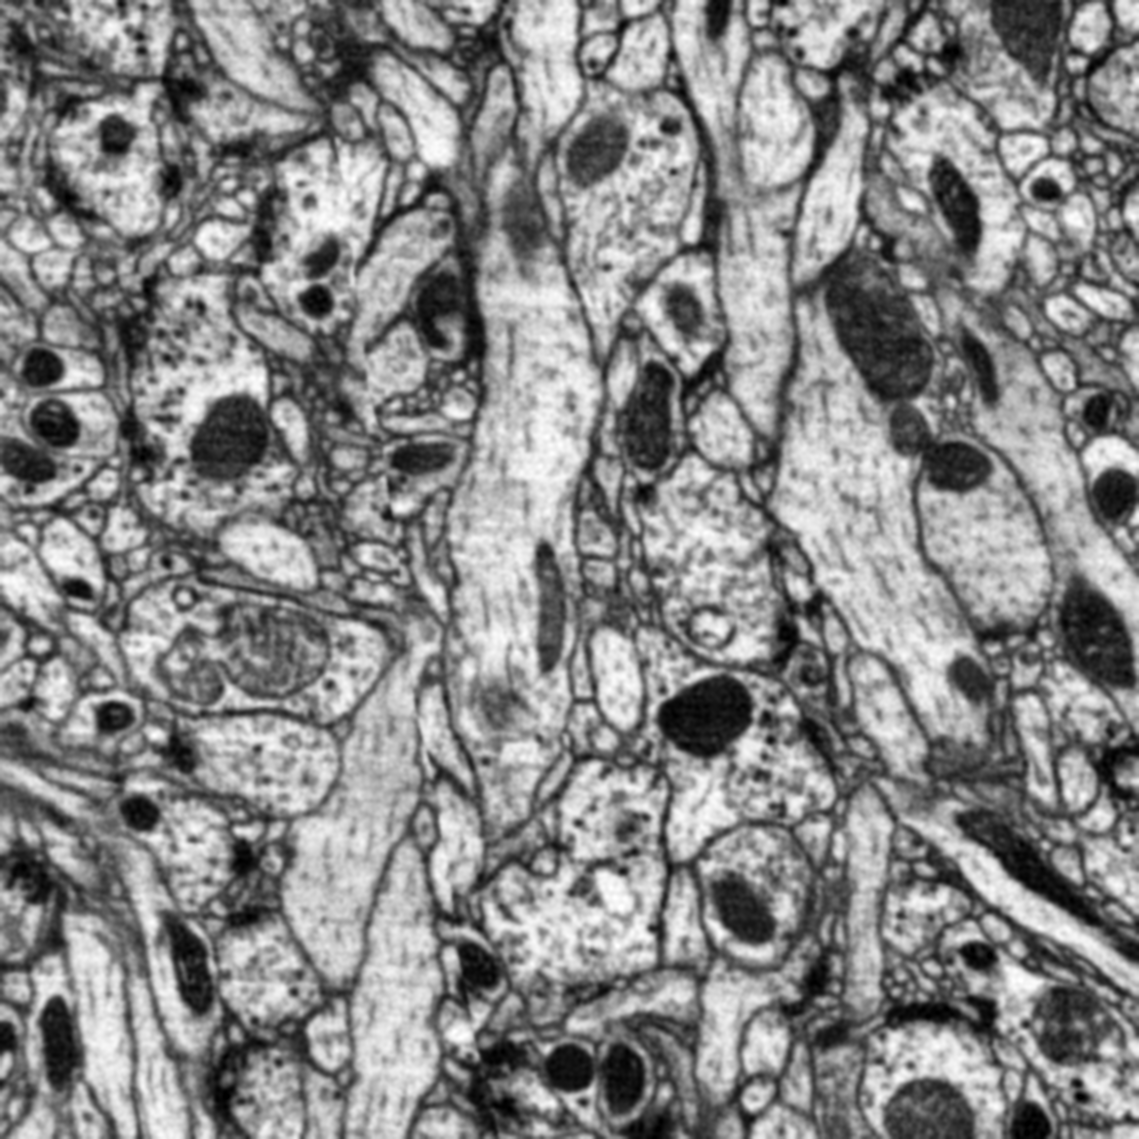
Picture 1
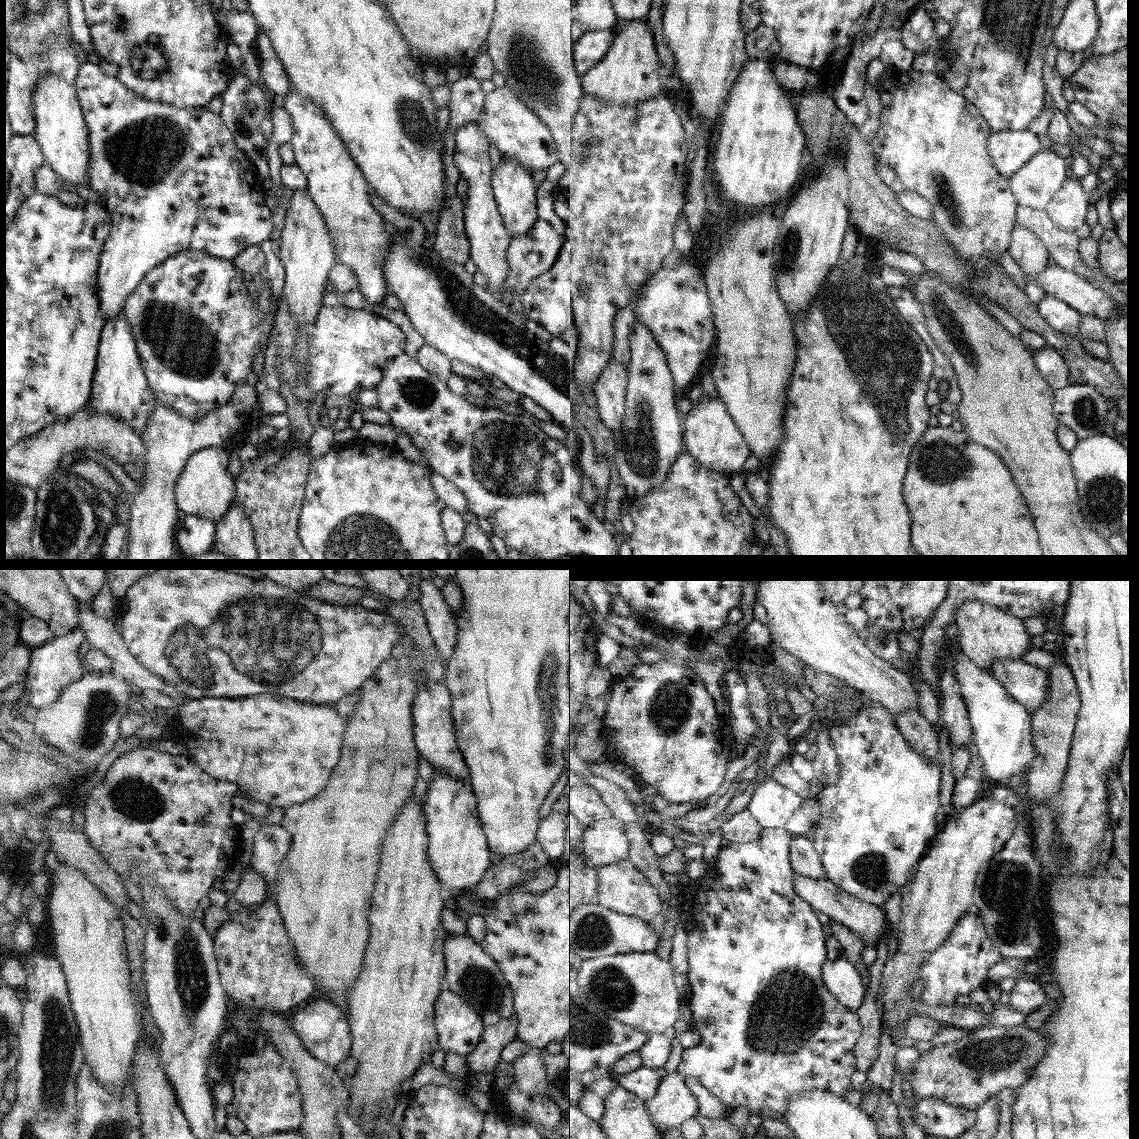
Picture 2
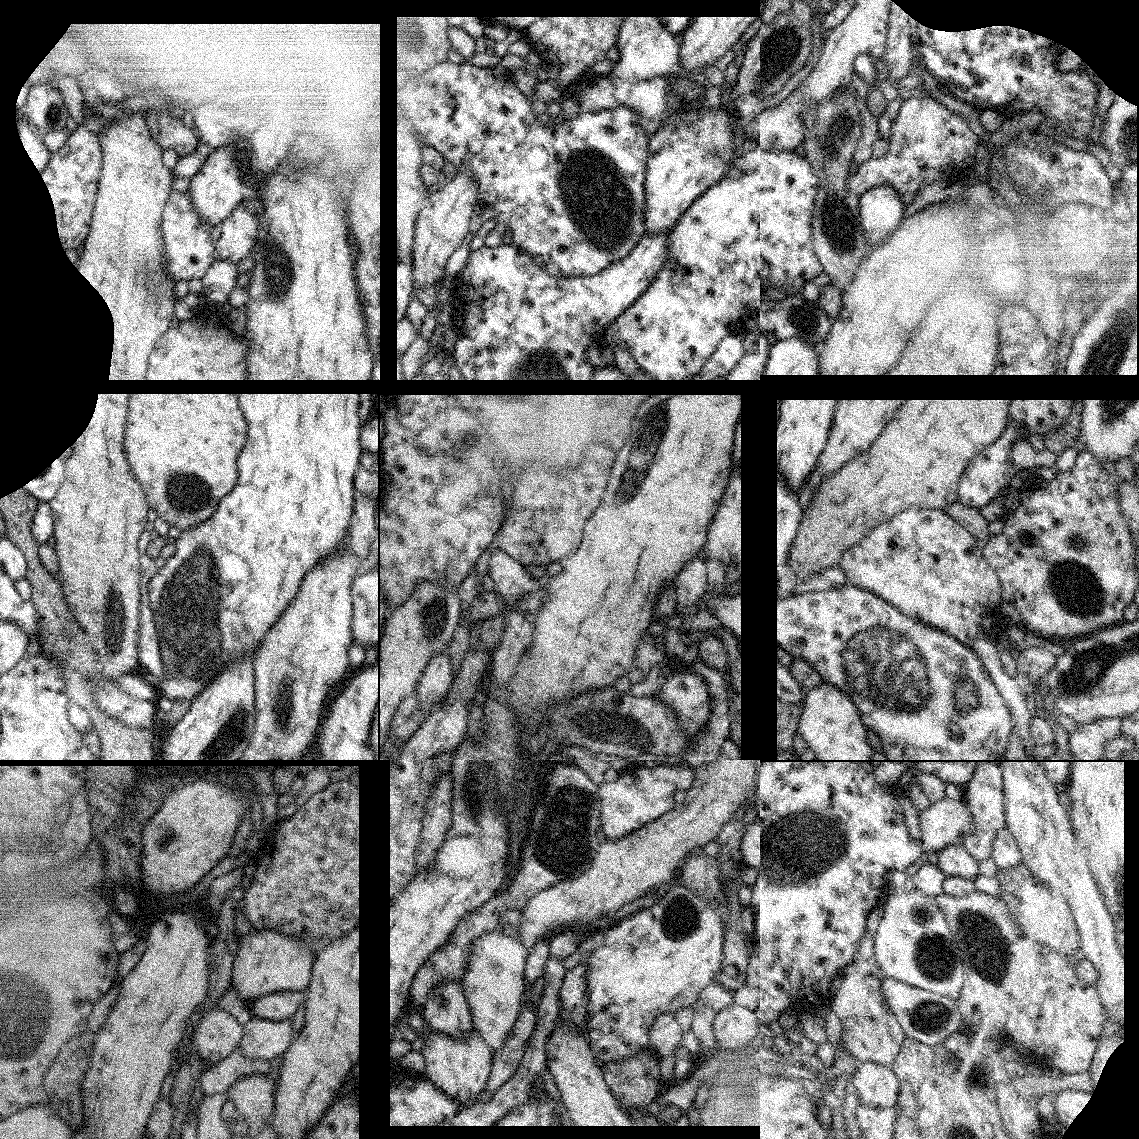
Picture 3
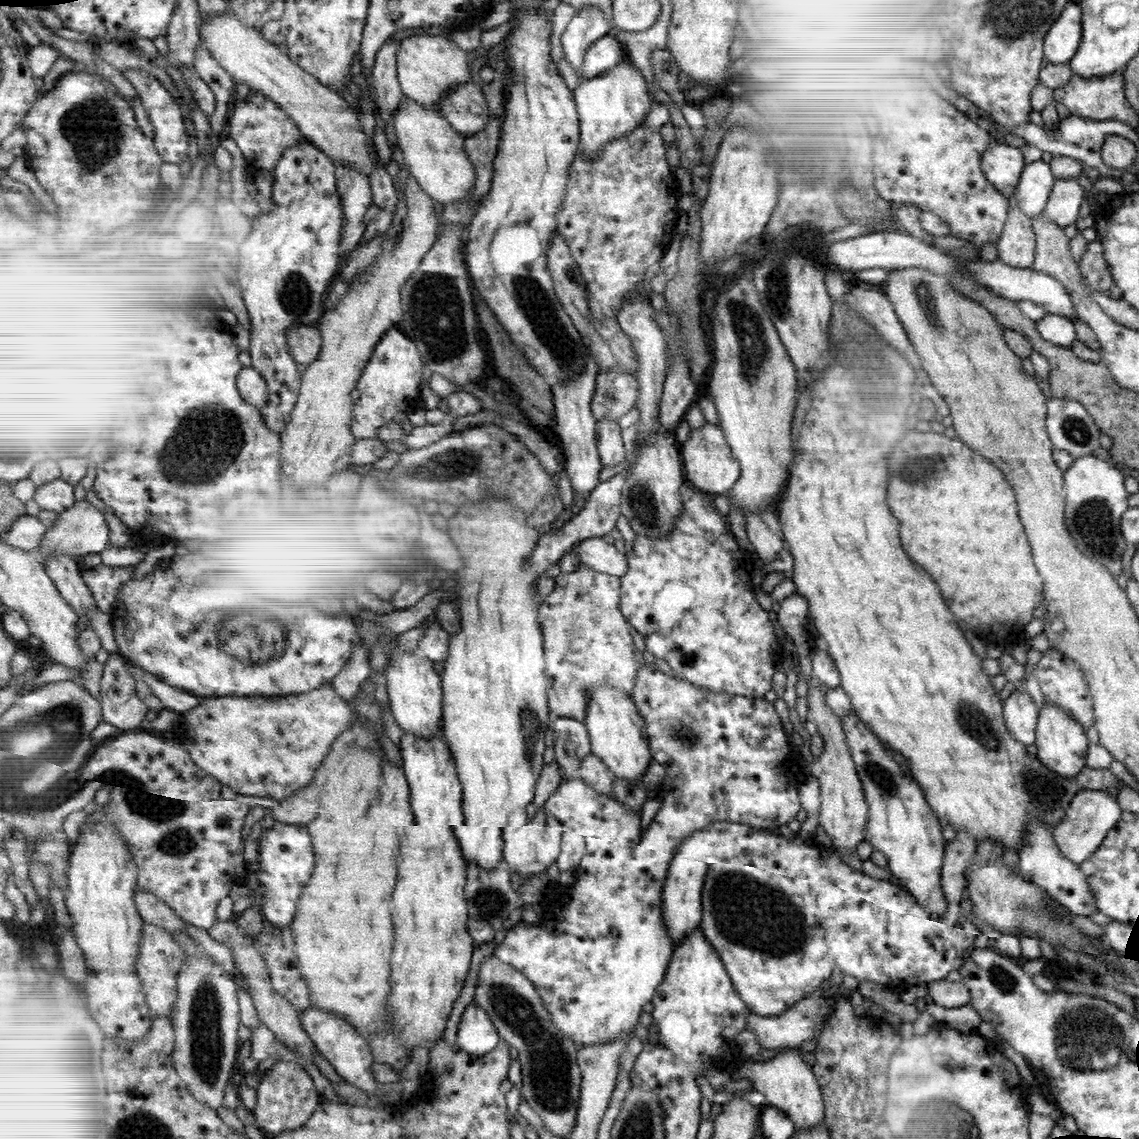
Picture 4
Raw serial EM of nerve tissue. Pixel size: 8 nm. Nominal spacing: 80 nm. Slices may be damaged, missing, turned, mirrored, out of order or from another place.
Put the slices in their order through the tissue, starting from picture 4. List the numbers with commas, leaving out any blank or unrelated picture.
4, 3, 2, 1

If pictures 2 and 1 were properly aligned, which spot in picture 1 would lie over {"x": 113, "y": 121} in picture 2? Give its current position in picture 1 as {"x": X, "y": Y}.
{"x": 675, "y": 688}

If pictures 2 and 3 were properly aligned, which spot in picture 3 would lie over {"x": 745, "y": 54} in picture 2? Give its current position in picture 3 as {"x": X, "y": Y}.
{"x": 149, "y": 931}

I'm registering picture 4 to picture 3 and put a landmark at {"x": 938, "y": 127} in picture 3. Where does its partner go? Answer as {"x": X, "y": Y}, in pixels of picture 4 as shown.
{"x": 463, "y": 1132}

